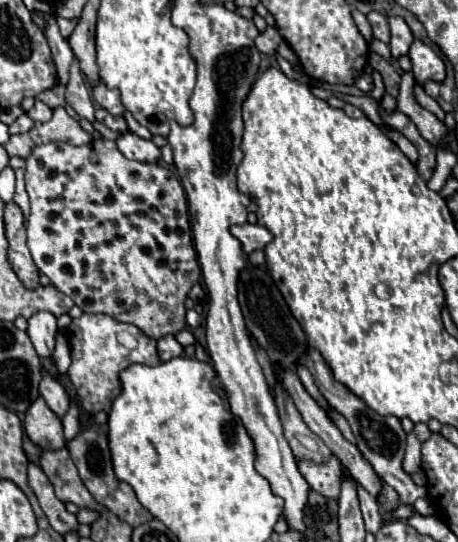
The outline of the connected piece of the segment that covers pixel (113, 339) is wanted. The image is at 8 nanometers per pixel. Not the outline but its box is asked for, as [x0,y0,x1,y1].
[67,314,161,414]

